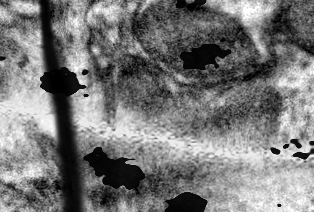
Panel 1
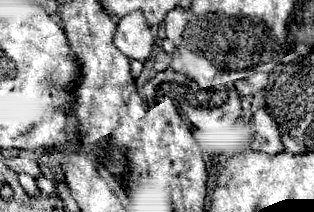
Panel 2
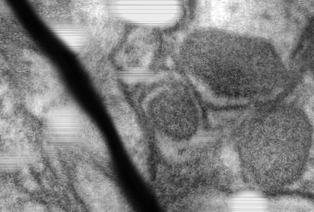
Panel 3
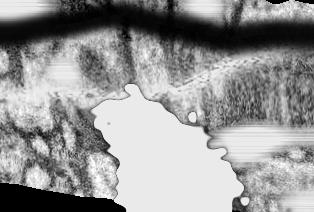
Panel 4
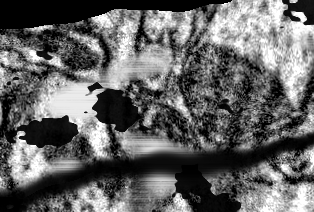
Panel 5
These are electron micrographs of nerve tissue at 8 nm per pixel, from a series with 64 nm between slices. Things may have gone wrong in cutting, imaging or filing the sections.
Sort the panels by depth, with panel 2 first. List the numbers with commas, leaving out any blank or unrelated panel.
2, 3, 4, 1, 5

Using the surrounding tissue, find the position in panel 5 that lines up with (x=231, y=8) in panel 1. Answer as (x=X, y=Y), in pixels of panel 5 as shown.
(x=268, y=60)

